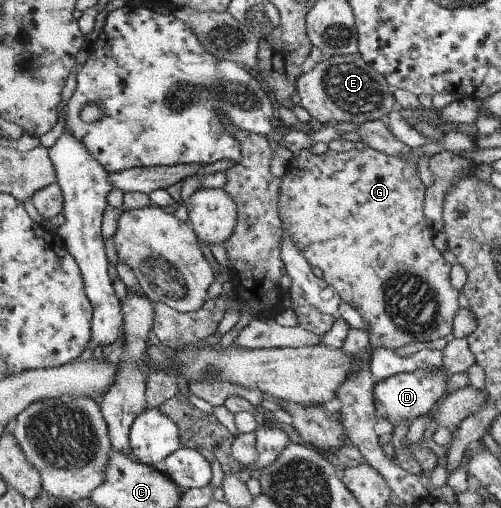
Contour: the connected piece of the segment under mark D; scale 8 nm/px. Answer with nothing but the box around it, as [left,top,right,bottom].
[372,367,447,427]

